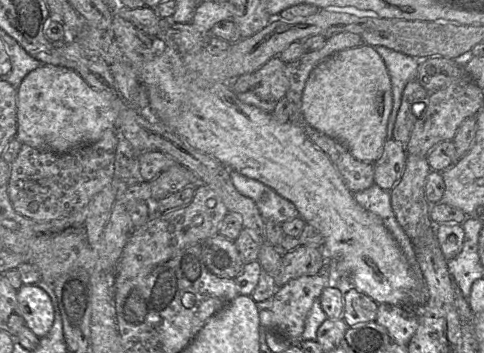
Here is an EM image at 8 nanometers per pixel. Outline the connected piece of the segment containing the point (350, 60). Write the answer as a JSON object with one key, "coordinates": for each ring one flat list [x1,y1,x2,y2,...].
{"coordinates":[[368,44,345,49,322,60,311,71,302,95,300,115,303,122,344,144,358,160,374,164,387,139,387,125,393,106,391,79,382,57]]}

